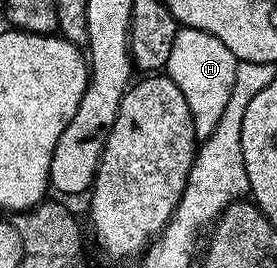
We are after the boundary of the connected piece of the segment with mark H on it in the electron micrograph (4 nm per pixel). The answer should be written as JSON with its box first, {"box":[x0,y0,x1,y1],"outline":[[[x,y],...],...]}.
{"box":[165,27,238,139],"outline":[[[180,27],[173,42],[165,70],[181,88],[194,120],[196,139],[208,138],[221,120],[232,95],[238,58],[213,35],[199,29]]]}

